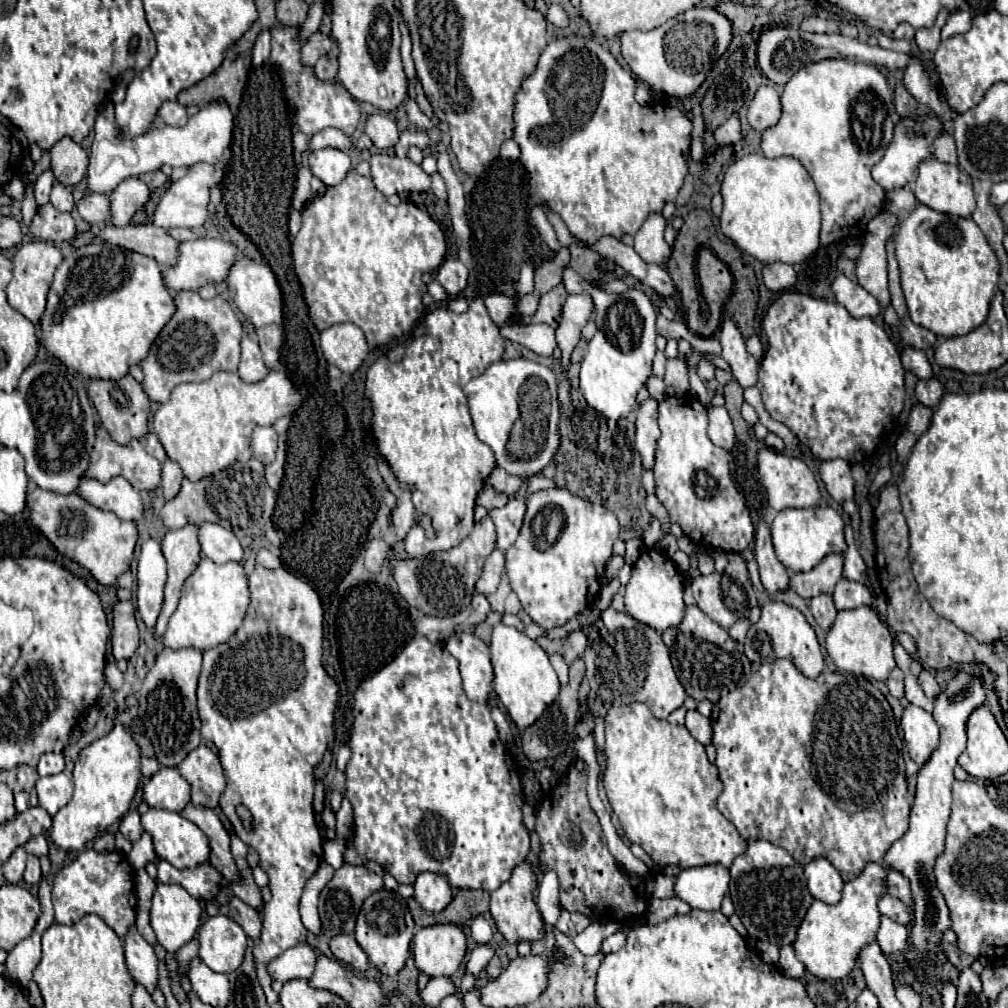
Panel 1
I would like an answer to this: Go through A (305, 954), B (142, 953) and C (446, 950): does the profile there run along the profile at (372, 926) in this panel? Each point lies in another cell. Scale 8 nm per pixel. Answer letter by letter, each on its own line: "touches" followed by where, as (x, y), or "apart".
A: apart
B: apart
C: touches (411, 942)

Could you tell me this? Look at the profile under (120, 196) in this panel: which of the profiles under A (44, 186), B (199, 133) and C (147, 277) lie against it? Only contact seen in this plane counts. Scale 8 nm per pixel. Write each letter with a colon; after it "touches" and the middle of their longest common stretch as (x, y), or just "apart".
A: apart
B: touches (123, 180)
C: apart

